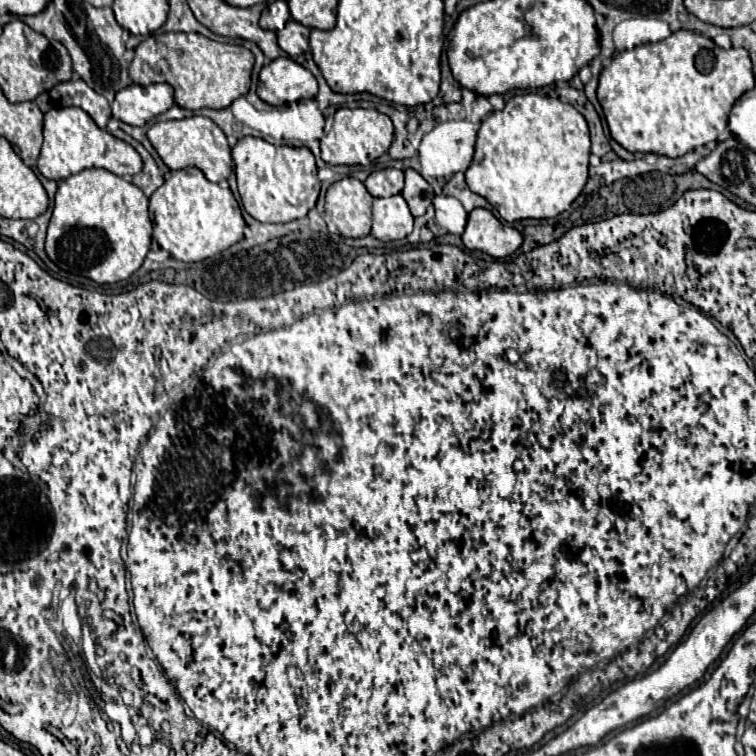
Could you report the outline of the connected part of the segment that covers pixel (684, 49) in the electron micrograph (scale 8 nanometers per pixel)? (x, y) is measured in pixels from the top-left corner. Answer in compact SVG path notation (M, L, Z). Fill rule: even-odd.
M677 30L669 38L643 44L635 50L617 52L611 64L603 68L597 86L597 98L603 108L611 138L619 142L629 152L641 154L663 154L669 158L679 158L689 150L717 140L719 132L727 128L727 116L735 100L755 86L749 52L745 48L723 50L713 40L689 32Z

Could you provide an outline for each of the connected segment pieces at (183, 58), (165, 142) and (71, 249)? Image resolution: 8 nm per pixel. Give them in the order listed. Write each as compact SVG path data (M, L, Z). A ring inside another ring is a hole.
M167 32L151 34L135 48L135 58L129 66L129 76L135 84L147 86L167 82L175 90L175 104L187 110L199 108L229 108L233 100L245 96L251 84L253 70L251 50L237 44L219 44L201 34Z
M191 116L191 118L183 118L183 120L155 122L149 128L147 138L169 170L181 170L181 168L195 166L211 182L223 182L233 172L233 160L231 160L229 144L227 144L223 130L213 120L207 120L205 116Z
M87 168L65 178L55 194L45 252L51 262L97 284L113 284L135 274L151 244L149 198L133 182L101 168Z

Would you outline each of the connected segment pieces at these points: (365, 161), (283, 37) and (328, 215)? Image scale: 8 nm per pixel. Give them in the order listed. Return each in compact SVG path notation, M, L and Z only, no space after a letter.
M339 108L335 112L335 122L329 134L321 138L321 158L327 164L347 164L347 166L369 166L381 154L389 150L393 142L393 122L389 116L377 110L363 110L363 108Z
M289 20L285 28L277 32L277 40L291 58L297 58L309 50L309 28L295 20Z
M343 178L329 186L325 196L325 222L329 232L345 238L365 238L371 232L373 196L357 178Z

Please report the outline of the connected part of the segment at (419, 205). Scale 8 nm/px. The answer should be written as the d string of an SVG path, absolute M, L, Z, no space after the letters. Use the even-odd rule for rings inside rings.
M407 168L405 170L405 188L401 196L407 200L413 216L423 216L427 206L433 200L433 188L427 184L427 180L419 172Z

